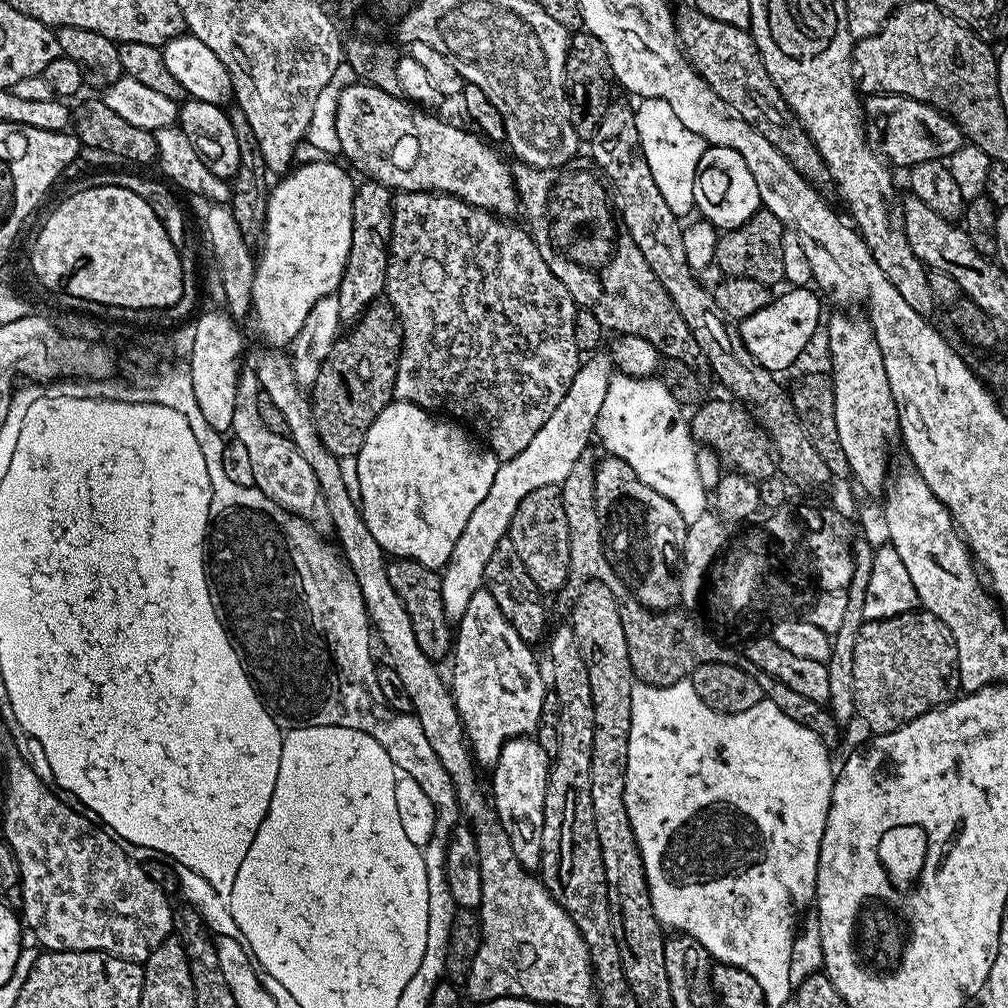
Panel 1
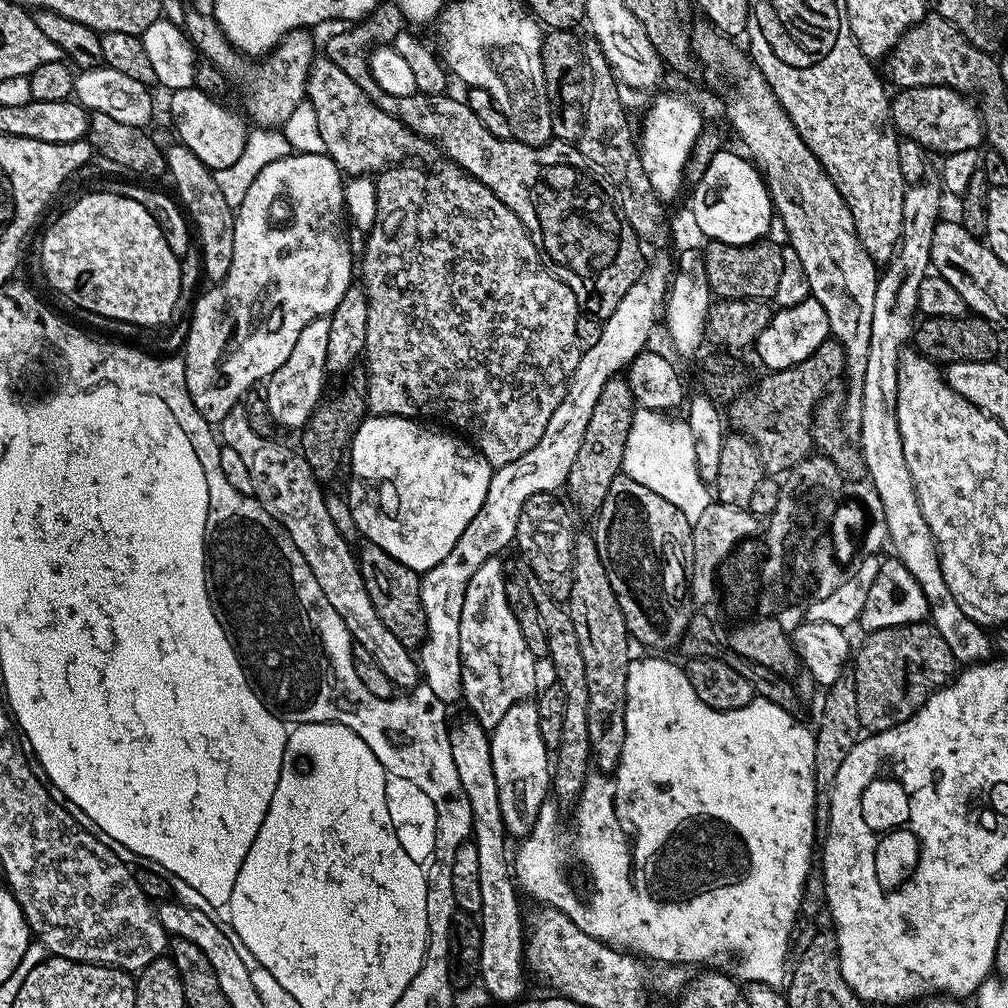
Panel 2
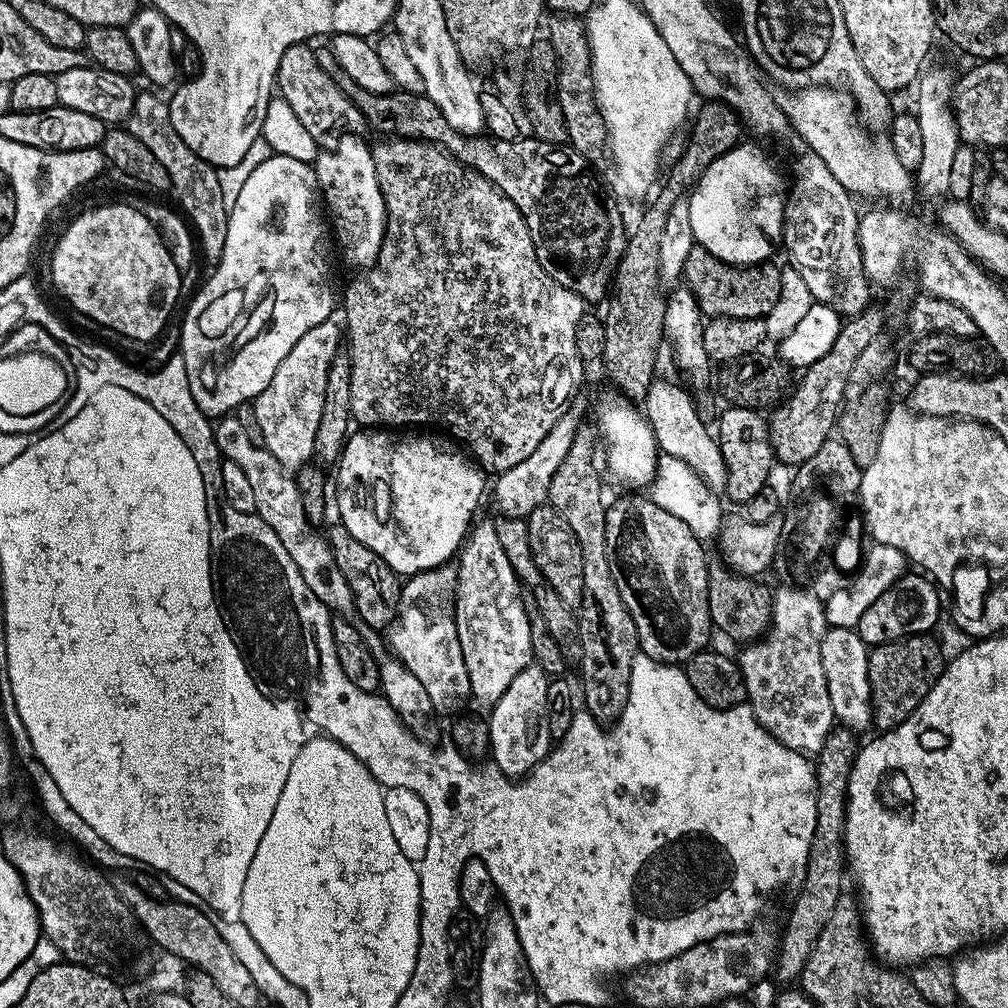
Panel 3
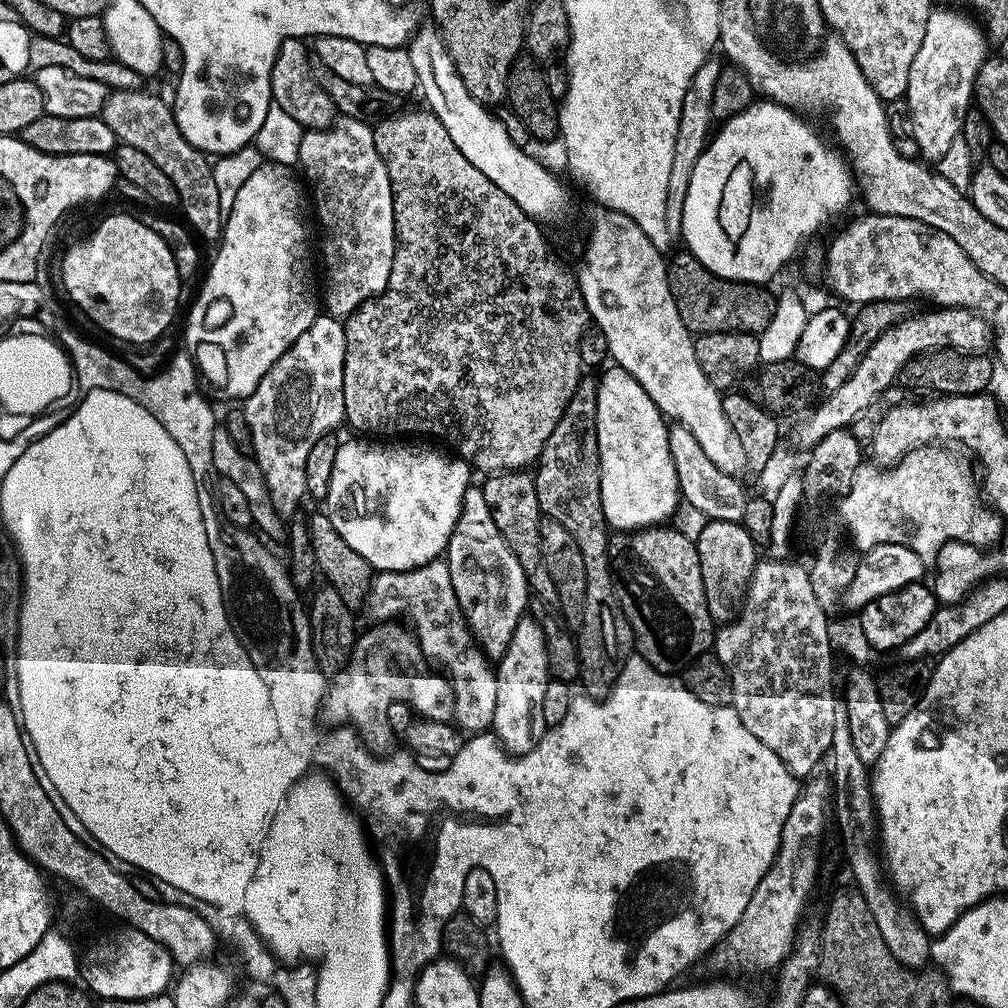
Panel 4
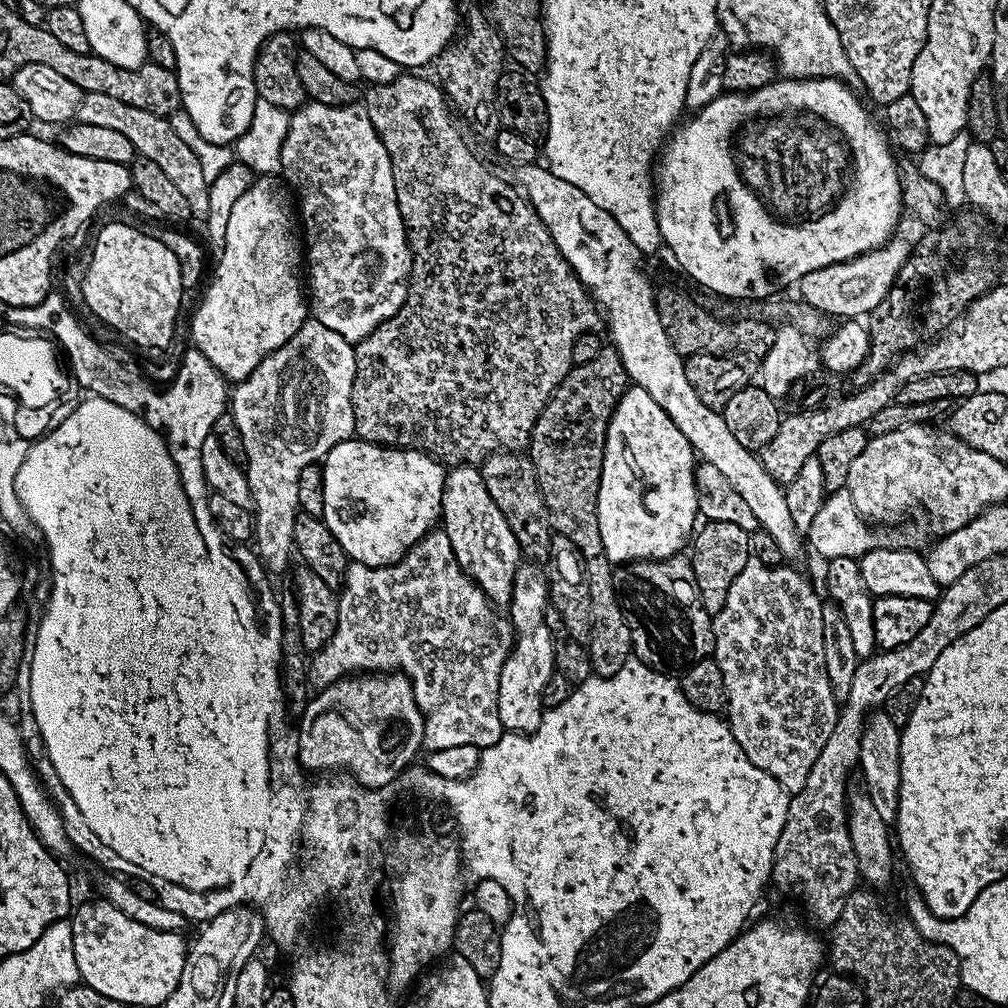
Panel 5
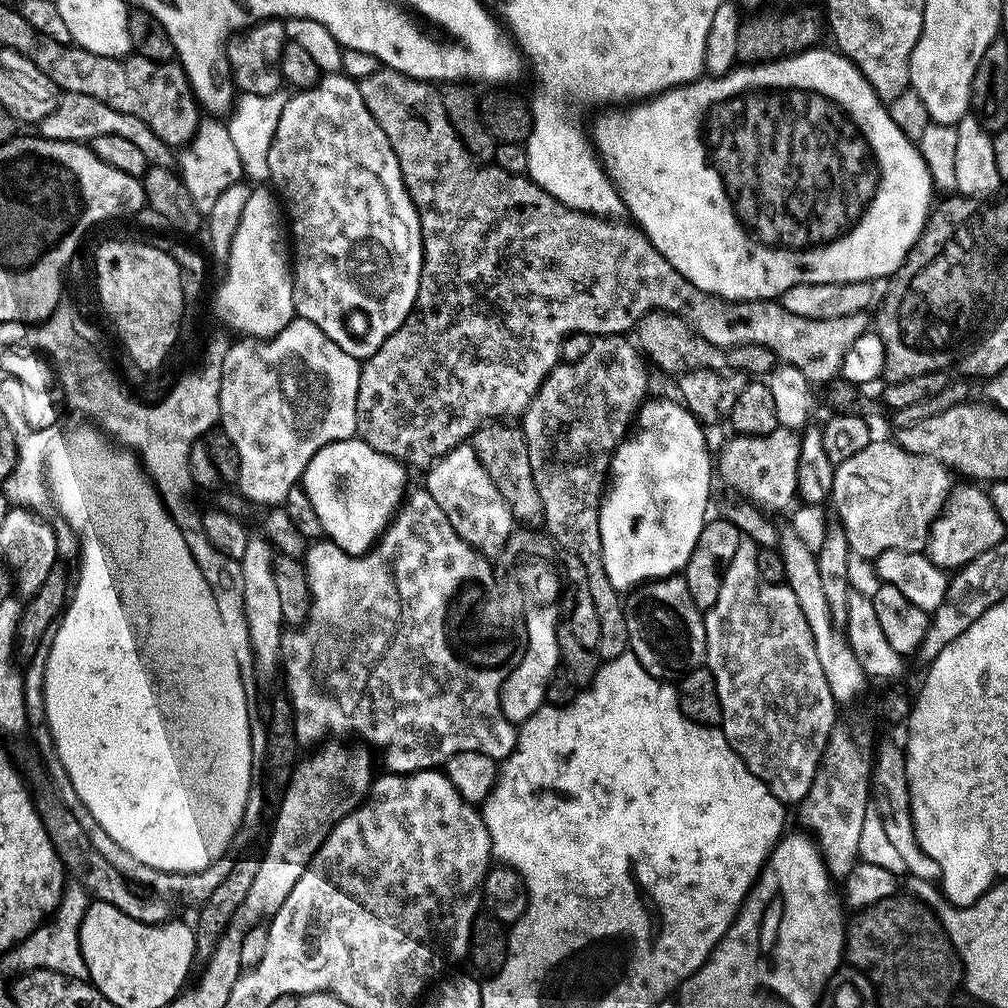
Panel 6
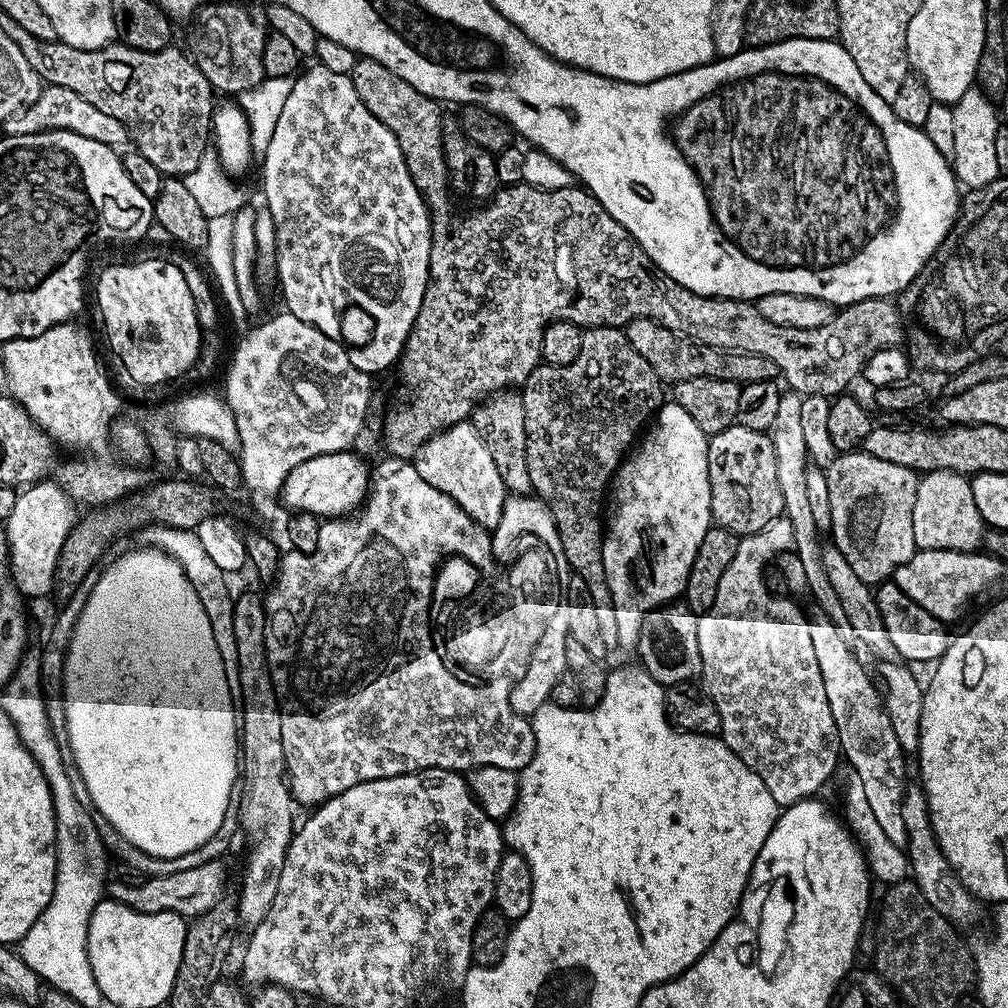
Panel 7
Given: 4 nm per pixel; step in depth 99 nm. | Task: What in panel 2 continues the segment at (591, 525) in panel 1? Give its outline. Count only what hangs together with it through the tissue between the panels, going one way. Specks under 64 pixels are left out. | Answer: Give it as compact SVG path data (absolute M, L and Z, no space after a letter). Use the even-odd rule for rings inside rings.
M614 378L606 382L606 386L602 386L602 394L598 394L594 414L590 414L590 423L586 426L586 434L582 434L582 446L578 446L574 466L570 466L566 492L572 495L573 505L576 503L578 507L595 513L602 506L602 502L606 502L610 482L614 482L614 478L621 475L624 466L624 447L637 407L627 379Z

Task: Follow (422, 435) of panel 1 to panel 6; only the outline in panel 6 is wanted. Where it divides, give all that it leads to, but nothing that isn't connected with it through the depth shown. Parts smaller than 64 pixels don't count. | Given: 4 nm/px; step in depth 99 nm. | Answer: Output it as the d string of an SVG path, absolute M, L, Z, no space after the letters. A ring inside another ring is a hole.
M335 440L312 455L302 486L322 522L324 536L346 554L363 556L391 523L409 487L408 471L400 461L374 450L364 440Z

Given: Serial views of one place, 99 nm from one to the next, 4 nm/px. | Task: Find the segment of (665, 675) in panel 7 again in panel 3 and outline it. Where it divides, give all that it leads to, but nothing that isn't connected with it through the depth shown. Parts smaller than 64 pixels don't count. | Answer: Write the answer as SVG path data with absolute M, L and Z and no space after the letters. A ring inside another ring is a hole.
M628 494L632 496L620 496L616 501L607 505L608 513L606 514L606 558L610 562L610 574L614 574L614 582L618 582L618 594L630 614L630 618L636 627L636 639L638 648L643 655L660 661L661 664L683 665L691 656L697 656L709 647L708 639L714 636L710 610L708 609L708 565L709 557L704 557L705 545L682 522L682 518L674 518L674 514L669 514L667 510L662 510L662 506L655 504L647 495Z

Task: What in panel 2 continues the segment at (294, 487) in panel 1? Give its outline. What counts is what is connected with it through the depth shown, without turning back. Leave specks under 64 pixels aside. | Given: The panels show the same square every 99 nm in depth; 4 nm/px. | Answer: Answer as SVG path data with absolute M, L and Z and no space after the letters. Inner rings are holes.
M242 406L230 410L230 414L220 420L218 436L223 447L236 451L242 462L246 462L246 470L250 470L255 503L263 506L264 510L285 528L288 539L294 542L294 546L298 546L314 578L318 578L318 586L322 586L326 602L330 602L330 606L338 610L353 641L366 646L366 650L374 654L374 662L382 666L386 678L390 678L390 682L397 689L412 688L416 683L419 685L422 673L417 657L398 642L398 638L386 628L375 612L360 572L357 553L348 549L348 544L344 541L347 540L345 533L340 532L338 526L334 526L334 518L330 518L326 492L323 492L325 489L316 480L301 453L295 447L292 449L279 444L279 439L254 434L250 418Z

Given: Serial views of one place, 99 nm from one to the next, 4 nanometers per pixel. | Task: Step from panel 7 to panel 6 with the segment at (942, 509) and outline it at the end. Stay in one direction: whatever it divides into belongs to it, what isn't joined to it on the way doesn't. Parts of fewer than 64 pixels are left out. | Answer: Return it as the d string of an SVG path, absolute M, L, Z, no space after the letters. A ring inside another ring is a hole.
M964 482L961 488L960 485L953 487L948 493L944 509L928 529L926 555L931 564L945 570L959 570L974 558L978 558L978 554L990 550L990 546L1005 539L1006 525L1002 518L998 518L998 510L994 510L991 495L980 488L983 487Z

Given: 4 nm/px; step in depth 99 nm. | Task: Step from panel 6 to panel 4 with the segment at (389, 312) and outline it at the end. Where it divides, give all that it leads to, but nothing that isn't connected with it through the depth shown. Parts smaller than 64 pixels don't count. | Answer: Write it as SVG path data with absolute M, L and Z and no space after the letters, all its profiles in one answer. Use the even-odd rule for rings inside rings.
M340 118L333 123L331 128L313 128L311 130L305 131L301 138L301 146L298 148L298 168L304 171L303 179L306 181L308 179L308 184L312 187L312 196L310 192L310 200L316 203L316 220L320 223L320 256L324 259L324 292L322 288L322 308L325 313L329 316L336 317L337 320L344 322L347 321L349 316L353 316L361 308L365 302L374 299L376 296L382 295L382 293L387 290L388 283L390 282L390 274L392 273L392 267L394 266L394 250L396 249L396 215L394 214L394 202L392 201L392 183L390 182L390 174L386 170L386 162L382 162L382 154L378 154L378 150L374 146L374 134L372 133L373 125L366 120L349 120L347 118Z

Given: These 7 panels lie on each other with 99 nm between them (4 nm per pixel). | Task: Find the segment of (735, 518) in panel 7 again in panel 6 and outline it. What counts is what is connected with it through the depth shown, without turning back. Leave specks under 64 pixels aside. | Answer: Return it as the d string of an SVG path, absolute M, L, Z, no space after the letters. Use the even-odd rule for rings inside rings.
M776 427L765 436L731 437L720 448L720 456L715 457L714 468L724 479L728 488L737 492L737 497L747 498L757 509L793 507L792 499L797 499L796 463L800 453L800 436L795 431L784 427ZM749 496L749 497L748 497ZM792 504L792 505L791 505Z

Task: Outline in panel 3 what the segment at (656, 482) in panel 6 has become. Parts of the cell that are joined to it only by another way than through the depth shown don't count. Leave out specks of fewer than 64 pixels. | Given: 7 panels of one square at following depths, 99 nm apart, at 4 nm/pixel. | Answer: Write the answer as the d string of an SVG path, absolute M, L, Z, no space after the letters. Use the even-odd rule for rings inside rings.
M623 394L608 396L600 408L599 433L602 444L608 447L608 468L616 480L629 484L629 489L644 490L656 477L658 463L658 447L655 432L649 424L645 413L633 401Z

